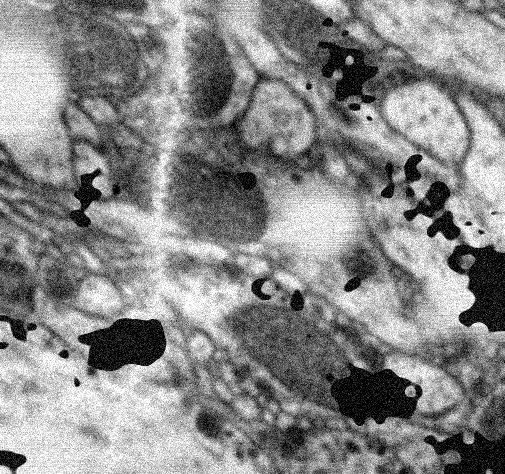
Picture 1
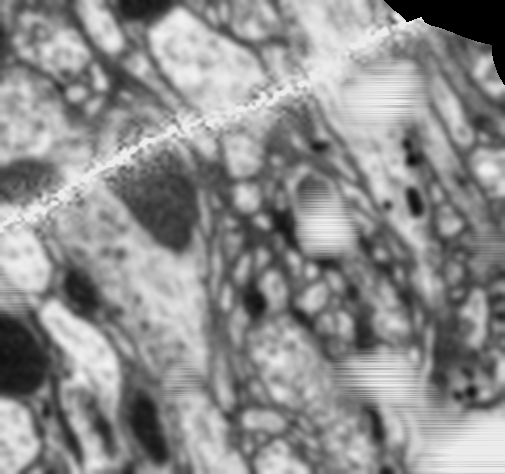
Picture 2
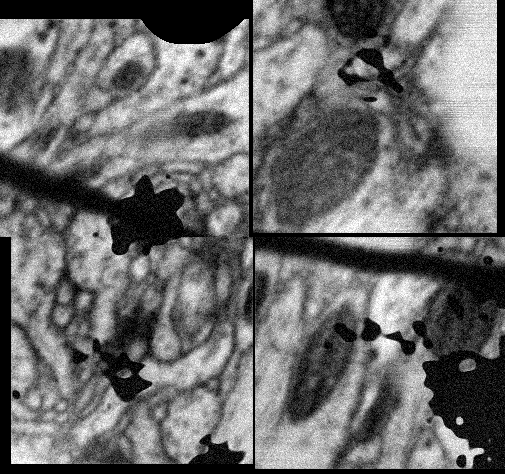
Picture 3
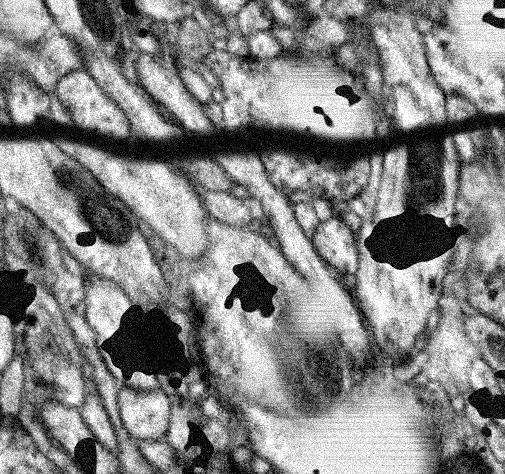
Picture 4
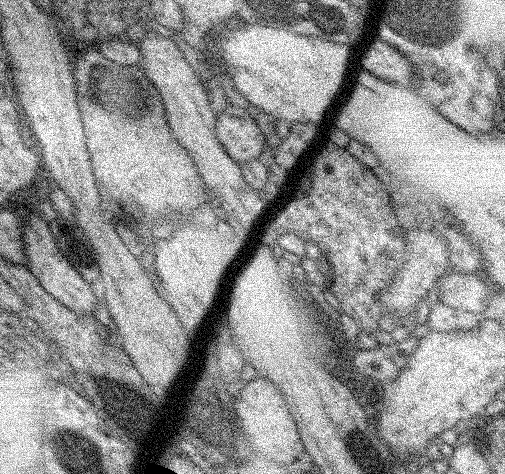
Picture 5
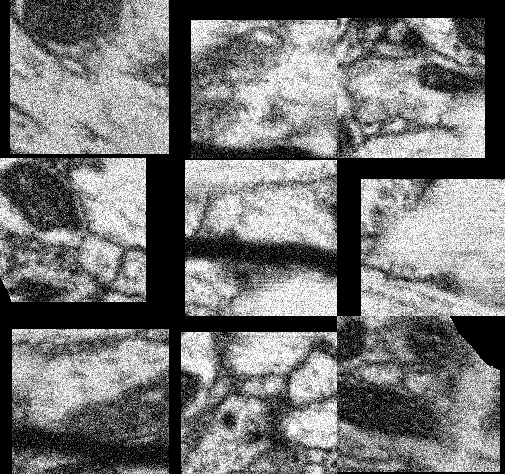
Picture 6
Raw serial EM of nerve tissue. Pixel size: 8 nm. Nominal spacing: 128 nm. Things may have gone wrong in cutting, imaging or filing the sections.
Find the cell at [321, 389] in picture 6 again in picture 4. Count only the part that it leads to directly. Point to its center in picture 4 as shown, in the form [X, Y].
[145, 416]

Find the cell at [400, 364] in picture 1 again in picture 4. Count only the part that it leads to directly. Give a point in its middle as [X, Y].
[97, 118]

